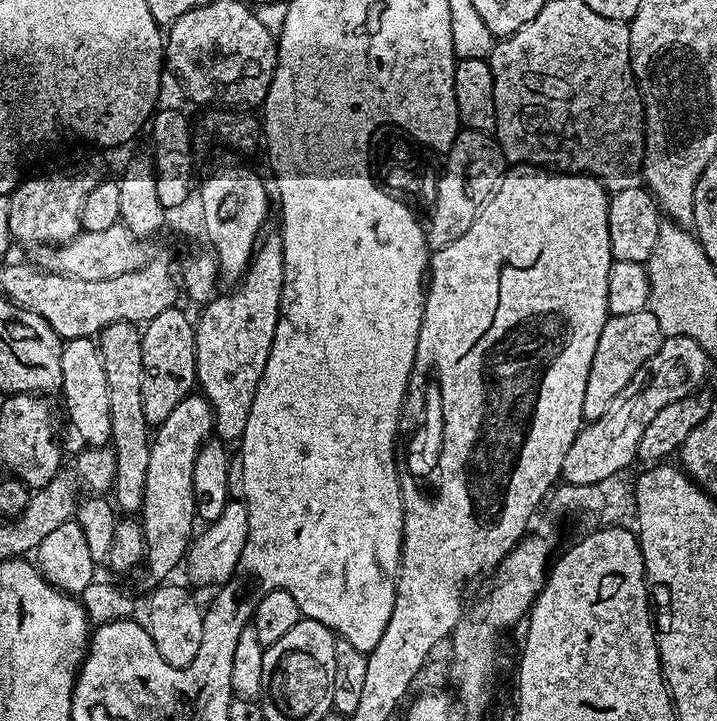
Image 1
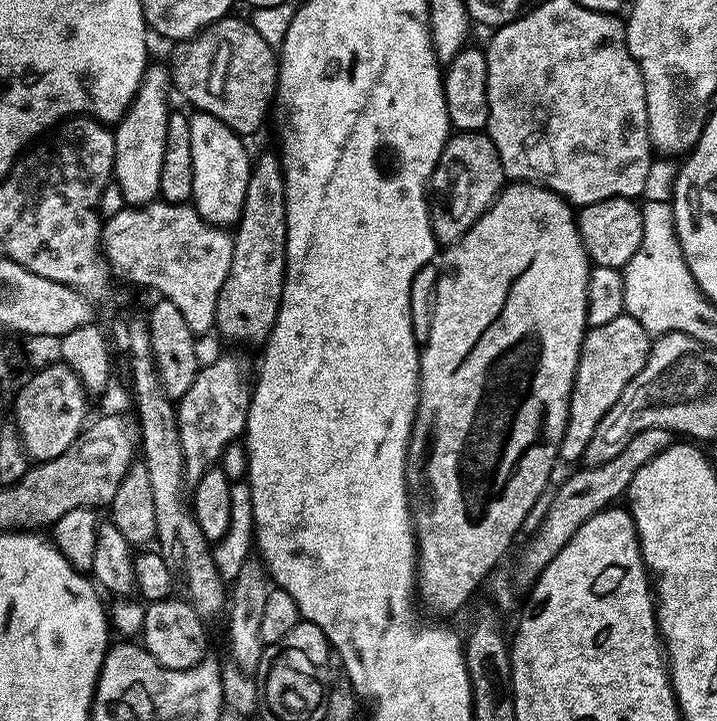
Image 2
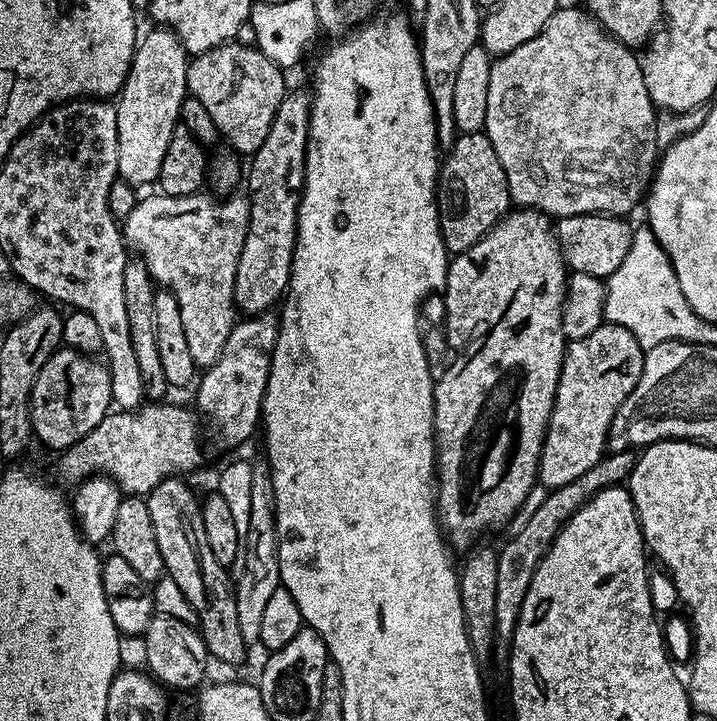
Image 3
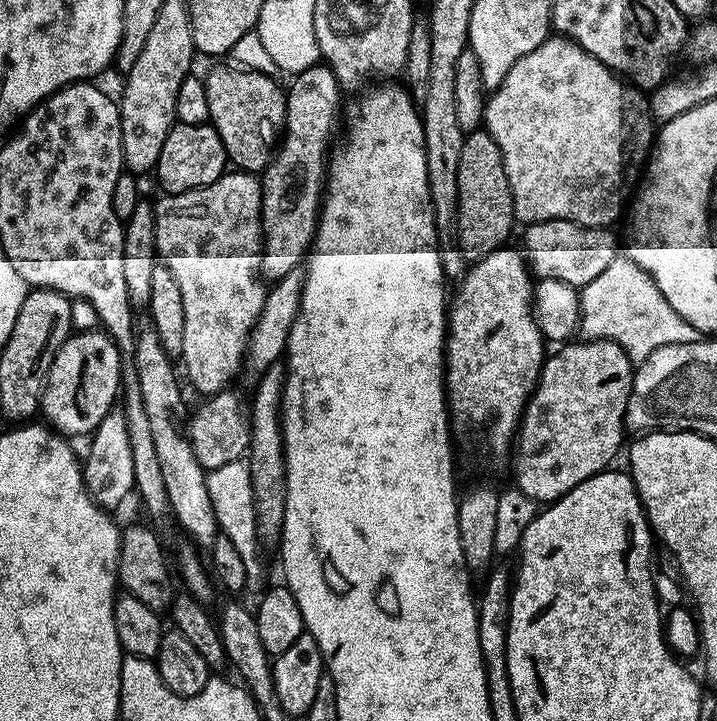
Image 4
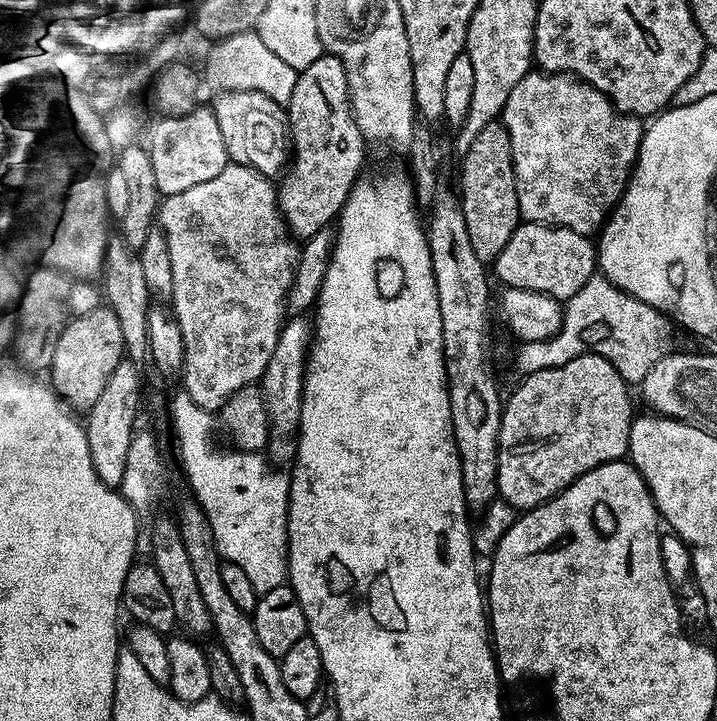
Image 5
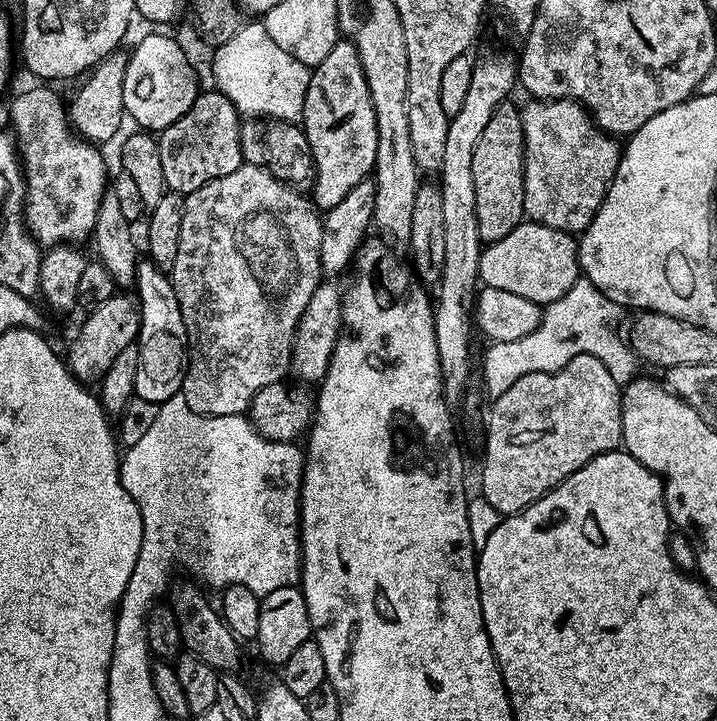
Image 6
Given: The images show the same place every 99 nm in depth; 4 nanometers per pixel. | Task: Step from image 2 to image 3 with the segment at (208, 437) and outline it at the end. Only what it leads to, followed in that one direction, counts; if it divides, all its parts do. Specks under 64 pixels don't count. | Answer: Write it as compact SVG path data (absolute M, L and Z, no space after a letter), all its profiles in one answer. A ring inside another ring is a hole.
M272 310L258 316L237 319L222 354L209 368L203 369L195 385L195 411L208 415L207 431L209 428L213 438L228 448L236 448L239 444L246 443L255 432L257 435L261 427L266 382L270 378L270 366L279 329L277 313Z

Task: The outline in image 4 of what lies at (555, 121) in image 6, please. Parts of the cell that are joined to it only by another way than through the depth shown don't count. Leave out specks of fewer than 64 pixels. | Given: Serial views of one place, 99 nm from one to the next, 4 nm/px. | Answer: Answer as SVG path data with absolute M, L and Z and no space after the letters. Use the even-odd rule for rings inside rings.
M559 34L549 35L548 39L542 42L542 46L538 46L538 50L530 50L526 58L514 62L510 74L506 74L506 78L502 80L502 86L498 86L487 97L484 105L483 127L492 135L494 142L498 142L498 150L502 150L502 162L506 166L506 178L510 182L516 219L525 225L552 219L569 220L586 228L608 228L614 225L612 223L623 212L625 215L626 205L633 199L634 189L641 183L642 173L649 163L650 153L654 147L652 126L654 127L654 119L649 108L649 97L641 89L633 86L627 79L621 78L586 50L582 50L582 46Z

